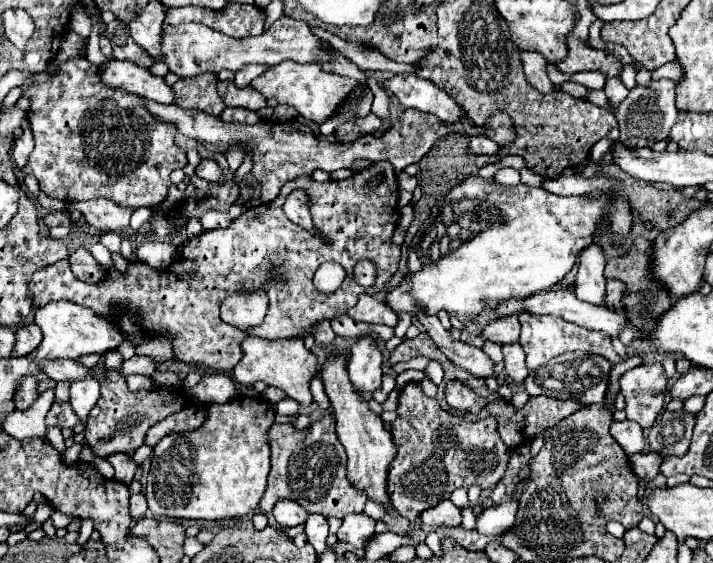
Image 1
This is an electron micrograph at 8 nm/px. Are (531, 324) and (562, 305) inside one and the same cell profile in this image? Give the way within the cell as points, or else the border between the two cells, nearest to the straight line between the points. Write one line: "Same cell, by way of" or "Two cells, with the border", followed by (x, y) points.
Two cells, with the border (518, 315), (521, 312), (532, 313), (532, 315), (553, 315), (575, 323), (580, 327), (587, 327), (594, 331), (603, 331), (611, 338)

